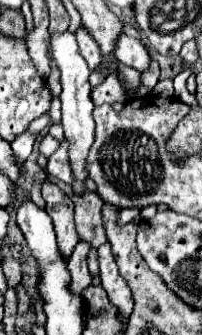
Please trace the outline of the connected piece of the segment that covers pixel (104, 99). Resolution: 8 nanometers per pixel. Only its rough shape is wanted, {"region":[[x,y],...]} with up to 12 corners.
{"region":[[110,74],[94,88],[96,104],[126,102],[118,76]]}

